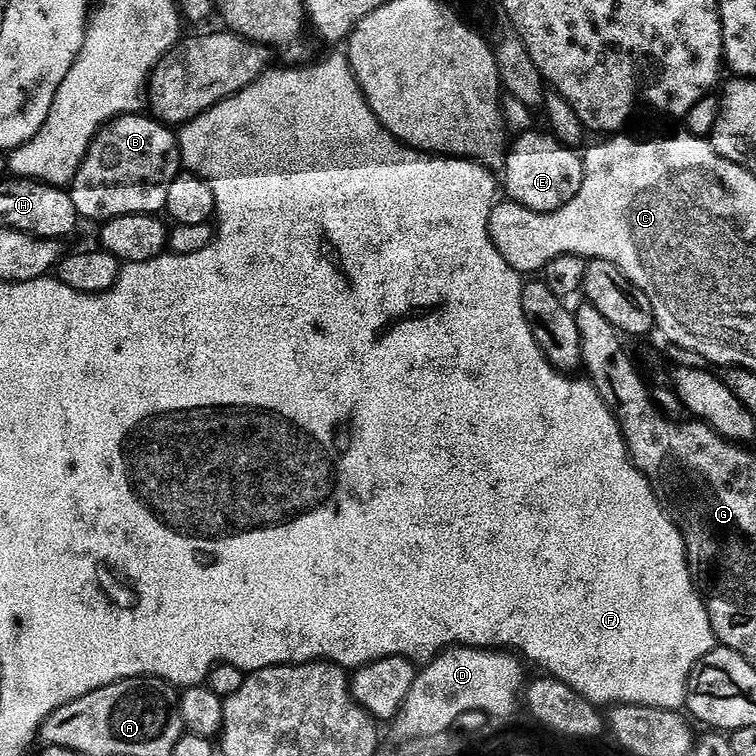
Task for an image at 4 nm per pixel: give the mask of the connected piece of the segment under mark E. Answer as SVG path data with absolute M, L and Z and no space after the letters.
M529 130L519 137L520 140L511 145L510 151L504 161L502 169L502 188L508 191L507 199L513 204L521 204L535 212L553 212L566 202L570 202L582 190L582 178L584 177L584 161L581 153L575 147L561 144L555 136Z

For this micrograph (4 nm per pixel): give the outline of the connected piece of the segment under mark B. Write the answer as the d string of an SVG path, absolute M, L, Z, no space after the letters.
M129 114L120 116L104 125L92 139L86 158L70 185L72 201L78 214L85 221L103 222L119 216L150 216L164 212L166 194L170 186L181 175L180 141L177 133L167 124L148 114Z

